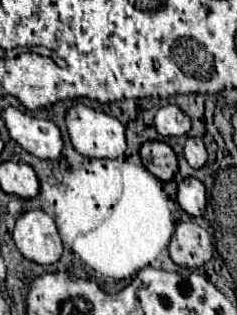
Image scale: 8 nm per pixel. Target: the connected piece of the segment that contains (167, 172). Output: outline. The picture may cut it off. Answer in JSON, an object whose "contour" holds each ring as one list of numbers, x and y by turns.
{"contour":[[157,140,143,142,139,154,145,168,163,182,171,180,173,174,177,172,177,156,171,150,171,146,167,146,165,142,157,142]]}

